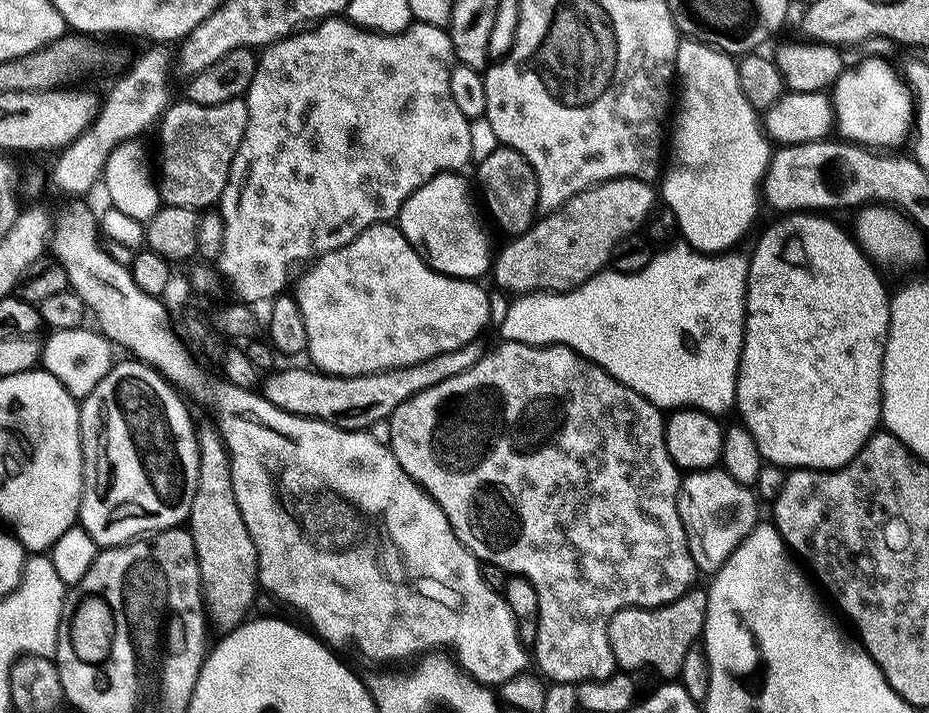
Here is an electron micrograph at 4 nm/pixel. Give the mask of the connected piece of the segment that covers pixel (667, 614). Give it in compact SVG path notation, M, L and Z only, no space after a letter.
M693 590L665 608L623 608L610 621L610 646L617 665L628 674L657 672L661 681L679 681L686 654L701 643L707 617L708 593L704 590Z

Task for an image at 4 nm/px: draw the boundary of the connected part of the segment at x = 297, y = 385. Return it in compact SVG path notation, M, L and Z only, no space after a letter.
M481 341L471 343L470 346L463 347L460 351L454 351L450 354L439 355L438 358L428 359L424 363L416 364L413 367L400 368L394 371L382 372L376 376L362 377L337 377L327 376L324 373L310 369L290 368L288 370L275 371L269 375L268 381L264 384L262 395L274 406L280 407L284 414L296 414L306 416L312 420L324 422L326 426L338 429L343 432L362 432L373 429L377 424L389 421L393 414L397 412L400 405L404 405L410 398L418 393L432 389L442 382L449 381L450 378L457 377L458 374L465 373L472 369L483 358L486 348L482 346Z

